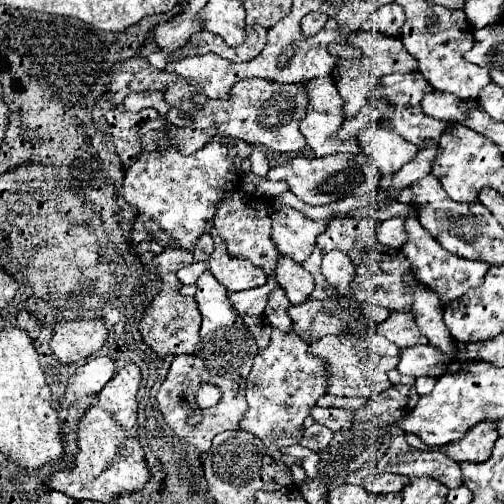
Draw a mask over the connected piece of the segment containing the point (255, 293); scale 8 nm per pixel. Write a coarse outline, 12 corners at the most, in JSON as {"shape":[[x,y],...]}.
{"shape":[[274,280],[230,294],[238,316],[262,316]]}

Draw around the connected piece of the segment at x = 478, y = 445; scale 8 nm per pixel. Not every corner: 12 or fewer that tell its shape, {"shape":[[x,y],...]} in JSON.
{"shape":[[494,420],[470,428],[462,440],[440,446],[456,462],[490,458]]}

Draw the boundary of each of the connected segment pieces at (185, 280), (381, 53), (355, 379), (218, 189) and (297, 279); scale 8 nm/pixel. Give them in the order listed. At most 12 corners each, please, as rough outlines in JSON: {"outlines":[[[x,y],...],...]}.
{"outlines":[[[206,262],[180,268],[176,272],[182,284],[194,284],[198,274],[208,268]],[[378,30],[352,32],[360,58],[340,60],[332,72],[354,118],[370,90],[388,74],[416,70],[400,38]],[[324,336],[328,394],[374,398],[398,364],[378,336]],[[142,136],[122,194],[180,248],[238,172],[216,136],[192,156]],[[290,256],[278,258],[276,278],[292,304],[314,288],[312,276]]]}

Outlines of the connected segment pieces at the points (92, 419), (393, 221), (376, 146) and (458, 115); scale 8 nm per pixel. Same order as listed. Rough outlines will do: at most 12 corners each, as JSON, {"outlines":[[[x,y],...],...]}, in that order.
{"outlines":[[[126,364],[76,426],[78,454],[46,486],[112,502],[150,474],[140,370]],[[404,216],[390,218],[376,228],[380,244],[400,250],[406,232]],[[386,122],[360,132],[360,152],[390,174],[416,154]],[[426,92],[422,112],[466,120],[466,104],[450,92]]]}

